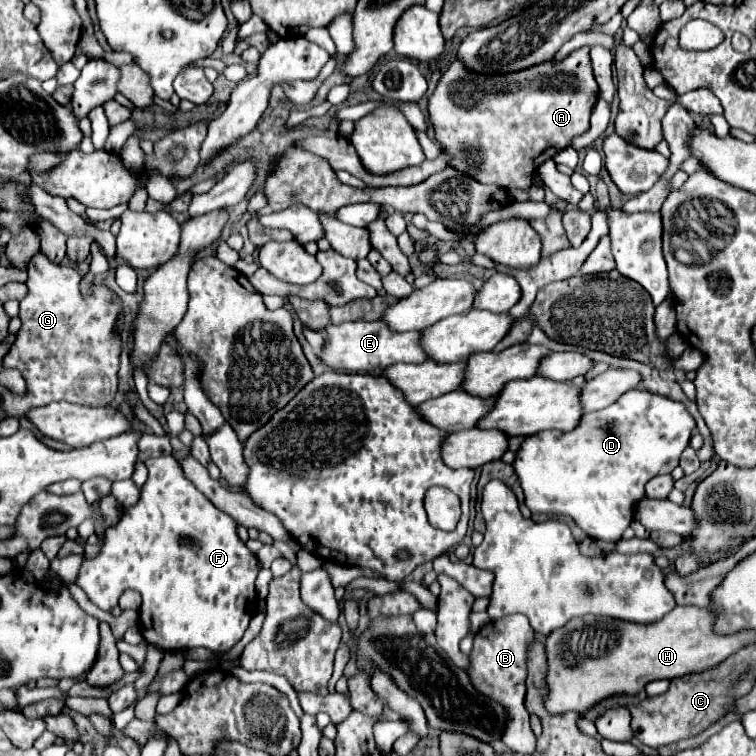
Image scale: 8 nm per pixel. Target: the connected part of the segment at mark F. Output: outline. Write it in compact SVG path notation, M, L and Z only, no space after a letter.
M173 456L149 458L145 464L149 468L149 478L141 488L139 502L125 508L117 526L105 532L99 552L93 558L83 558L75 584L105 612L117 606L125 590L137 590L143 598L139 612L143 638L161 650L175 652L197 646L211 652L227 652L243 638L253 618L251 600L255 598L255 578L259 574L257 558L239 540L237 522L223 510L217 510L213 502L187 482Z

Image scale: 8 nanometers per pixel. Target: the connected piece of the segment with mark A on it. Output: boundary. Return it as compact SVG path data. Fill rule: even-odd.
M583 46L579 50L573 50L569 56L565 56L563 60L559 62L541 62L541 64L535 64L531 68L525 68L525 70L519 70L519 72L511 72L511 74L479 74L479 72L471 72L465 68L465 64L457 58L453 60L453 64L447 68L447 72L441 76L441 80L437 82L437 88L433 90L433 94L429 96L429 104L427 104L427 114L429 114L429 124L433 126L435 130L435 140L441 144L441 148L451 156L451 160L447 162L451 168L459 170L461 174L467 174L471 176L473 180L481 182L481 184L495 184L495 186L501 186L501 188L527 188L531 186L531 174L539 168L539 156L545 152L545 156L553 158L559 150L567 148L569 142L587 132L589 130L589 116L591 116L591 110L595 106L599 98L599 86L595 82L595 76L593 76L593 68L591 68L591 58L589 58L589 46ZM477 92L489 92L485 96L477 96Z

